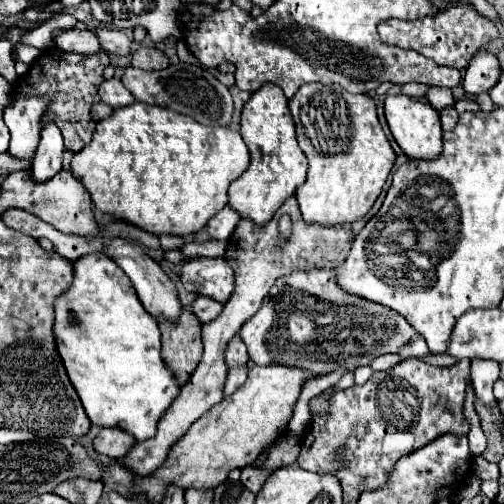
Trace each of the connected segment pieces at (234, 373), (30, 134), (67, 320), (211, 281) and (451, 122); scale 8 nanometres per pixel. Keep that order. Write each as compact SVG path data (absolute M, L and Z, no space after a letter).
M240 365L238 369L230 369L228 377L226 377L226 387L224 387L224 395L234 393L240 385L244 385L248 377L248 365Z
M22 97L22 99L14 99L12 103L6 105L4 123L12 135L10 149L8 149L8 153L12 157L18 157L18 159L32 159L34 157L34 151L36 151L38 141L40 141L42 115L46 113L46 109L48 109L48 97Z
M90 253L74 263L74 283L54 303L54 335L66 373L84 405L88 419L100 427L118 427L136 441L146 441L156 433L156 423L178 397L182 385L172 369L162 361L162 341L158 321L146 313L122 269L104 253Z
M196 257L184 263L182 283L186 291L226 303L234 291L234 271L224 257Z
M446 107L440 111L440 121L442 121L442 129L444 131L452 131L458 123L458 113L454 107Z

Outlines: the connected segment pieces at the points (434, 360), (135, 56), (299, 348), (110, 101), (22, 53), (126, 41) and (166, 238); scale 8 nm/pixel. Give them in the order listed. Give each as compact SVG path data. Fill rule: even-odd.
M437 354L437 355L428 355L428 357L423 357L420 359L425 363L430 363L431 365L449 367L457 363L457 359L447 355L447 354Z
M140 47L132 53L132 65L138 69L166 69L168 57L156 47Z
M314 269L308 273L294 271L290 275L278 277L266 301L262 303L260 311L252 319L248 319L240 331L240 337L248 347L248 355L256 365L282 363L282 365L310 369L312 373L318 373L318 375L330 373L340 365L346 365L348 371L352 371L354 367L370 365L376 355L396 353L396 349L404 345L412 335L416 335L416 331L402 315L394 313L394 309L386 309L378 303L346 293L336 285L334 271L326 271L326 269Z
M108 79L104 81L100 87L98 87L98 95L100 95L100 101L118 109L118 107L126 107L130 103L134 103L134 95L122 85L120 79Z
M16 43L16 45L14 45L12 55L14 55L14 61L22 61L22 63L32 65L32 63L34 63L34 59L40 55L40 51L38 51L36 47L28 47L28 45Z
M100 27L94 29L98 33L100 45L106 53L114 53L114 55L128 55L132 49L132 41L124 31L116 31L116 29L108 29L108 27Z
M160 235L158 239L160 239L162 249L180 249L184 245L184 239L176 235Z

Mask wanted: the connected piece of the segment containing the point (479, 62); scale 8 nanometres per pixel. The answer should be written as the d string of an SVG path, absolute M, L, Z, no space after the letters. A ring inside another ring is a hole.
M480 49L468 63L466 67L466 75L462 79L462 87L466 93L482 93L482 91L490 91L496 83L498 77L502 75L500 69L500 61L494 53Z

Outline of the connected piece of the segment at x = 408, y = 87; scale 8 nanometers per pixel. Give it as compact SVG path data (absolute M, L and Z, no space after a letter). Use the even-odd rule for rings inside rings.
M406 83L406 85L402 85L402 89L400 89L400 93L410 95L410 97L424 97L426 91L428 91L428 87L422 85L422 83Z

